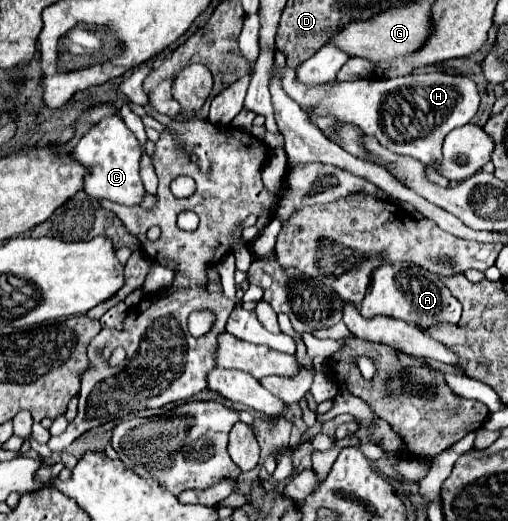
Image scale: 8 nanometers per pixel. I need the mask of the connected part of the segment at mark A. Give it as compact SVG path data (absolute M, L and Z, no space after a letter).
M394 263L394 265L382 265L382 269L374 271L370 289L360 303L360 315L362 317L394 317L402 319L416 327L434 327L440 323L458 323L462 313L460 301L450 293L450 289L432 275L430 271L418 267L418 265L406 265L406 263Z

